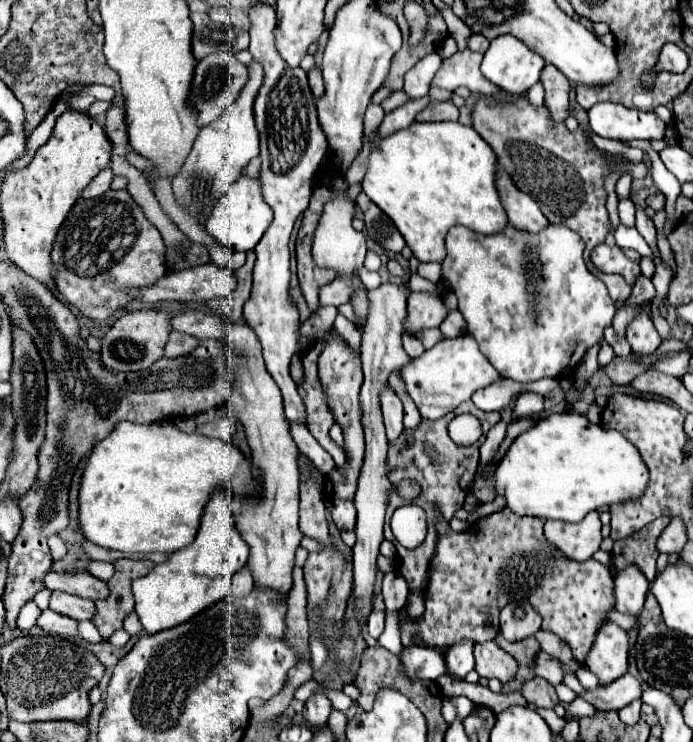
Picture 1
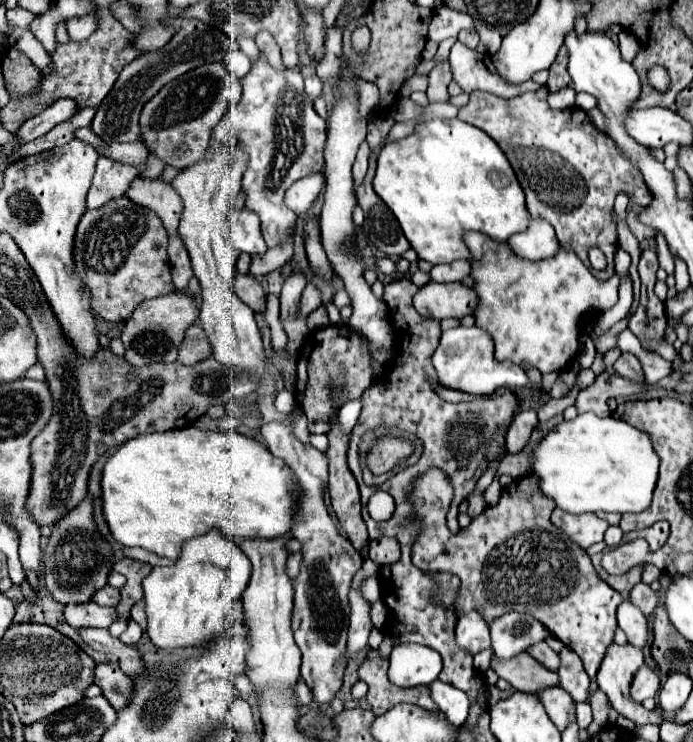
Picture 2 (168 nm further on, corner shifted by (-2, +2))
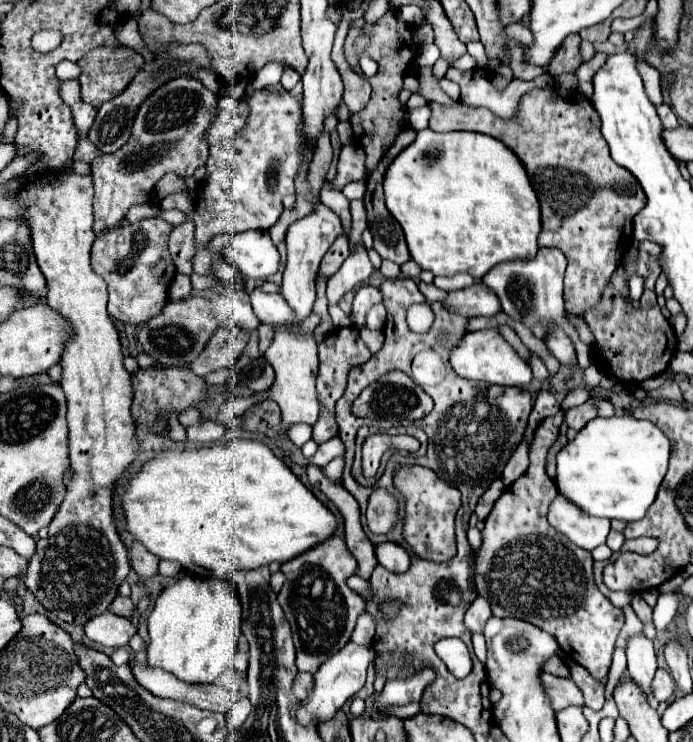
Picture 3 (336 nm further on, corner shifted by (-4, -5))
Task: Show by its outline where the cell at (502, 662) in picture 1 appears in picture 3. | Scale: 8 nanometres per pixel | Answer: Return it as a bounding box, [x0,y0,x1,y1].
[541,672,585,712]

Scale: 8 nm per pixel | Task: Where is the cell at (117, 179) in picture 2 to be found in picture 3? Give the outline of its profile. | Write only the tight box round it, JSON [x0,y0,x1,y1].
[91,76,219,232]

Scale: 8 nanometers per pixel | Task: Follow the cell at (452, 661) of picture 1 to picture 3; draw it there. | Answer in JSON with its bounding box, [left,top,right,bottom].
[465,596,491,632]

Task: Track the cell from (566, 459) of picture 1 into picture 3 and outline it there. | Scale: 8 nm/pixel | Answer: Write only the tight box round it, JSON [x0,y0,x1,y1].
[557,416,671,522]

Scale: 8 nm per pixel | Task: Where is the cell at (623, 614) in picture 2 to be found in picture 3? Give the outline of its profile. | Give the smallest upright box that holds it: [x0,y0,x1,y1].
[627,636,659,708]

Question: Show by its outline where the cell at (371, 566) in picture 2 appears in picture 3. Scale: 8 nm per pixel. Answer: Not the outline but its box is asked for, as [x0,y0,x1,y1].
[351,614,375,644]

